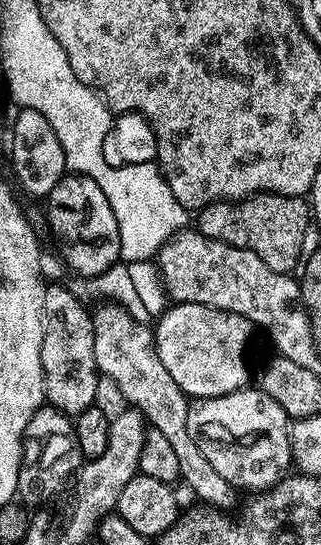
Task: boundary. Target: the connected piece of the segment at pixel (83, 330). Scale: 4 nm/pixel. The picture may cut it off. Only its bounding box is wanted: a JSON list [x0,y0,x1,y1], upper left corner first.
[41,285,101,416]

